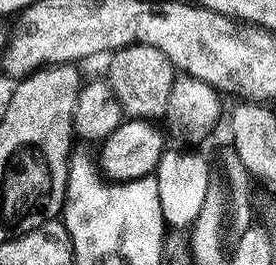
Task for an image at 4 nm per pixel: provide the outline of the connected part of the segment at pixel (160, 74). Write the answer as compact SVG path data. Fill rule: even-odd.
M130 45L119 50L108 65L107 84L112 86L118 103L124 108L125 118L133 121L160 123L168 116L170 95L178 80L177 66L170 59L149 45Z

